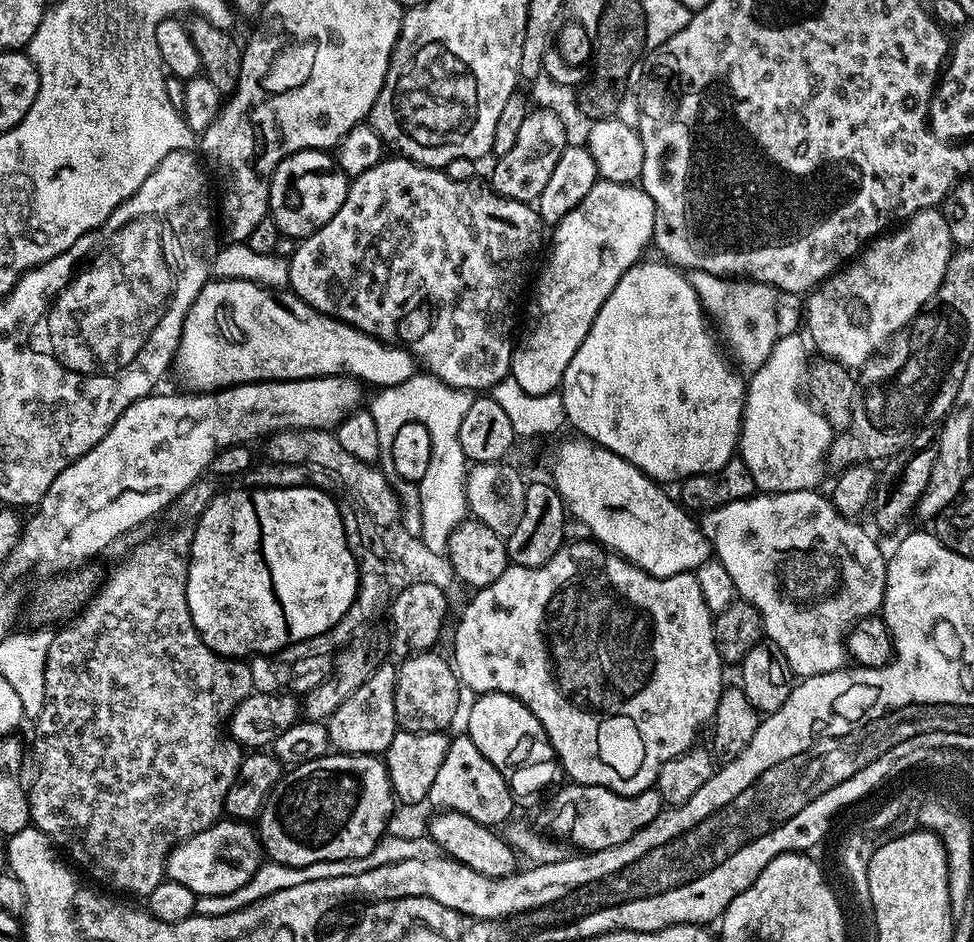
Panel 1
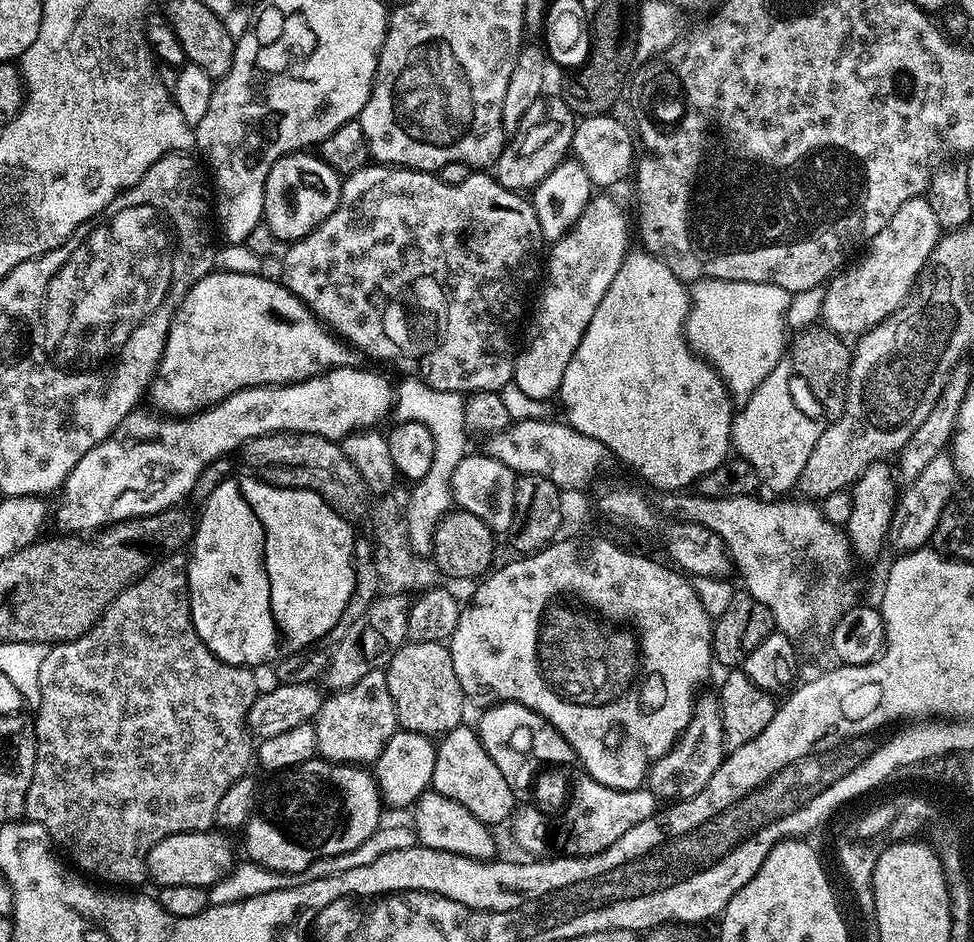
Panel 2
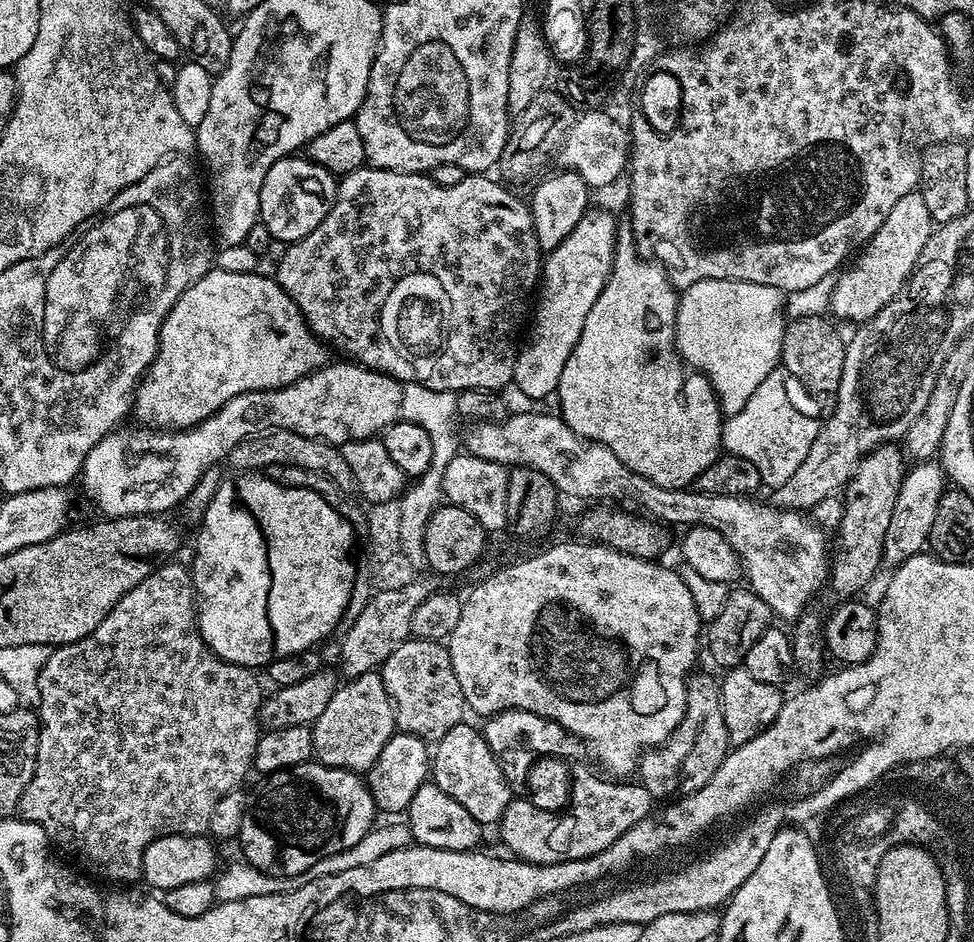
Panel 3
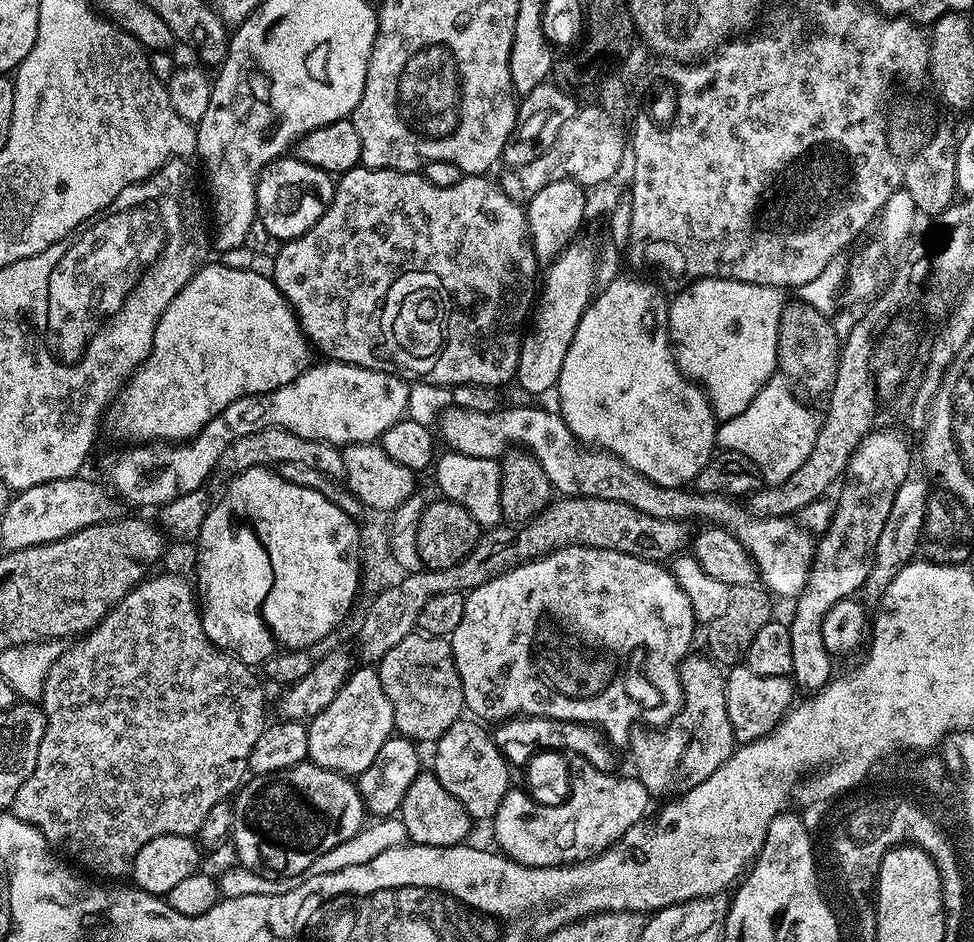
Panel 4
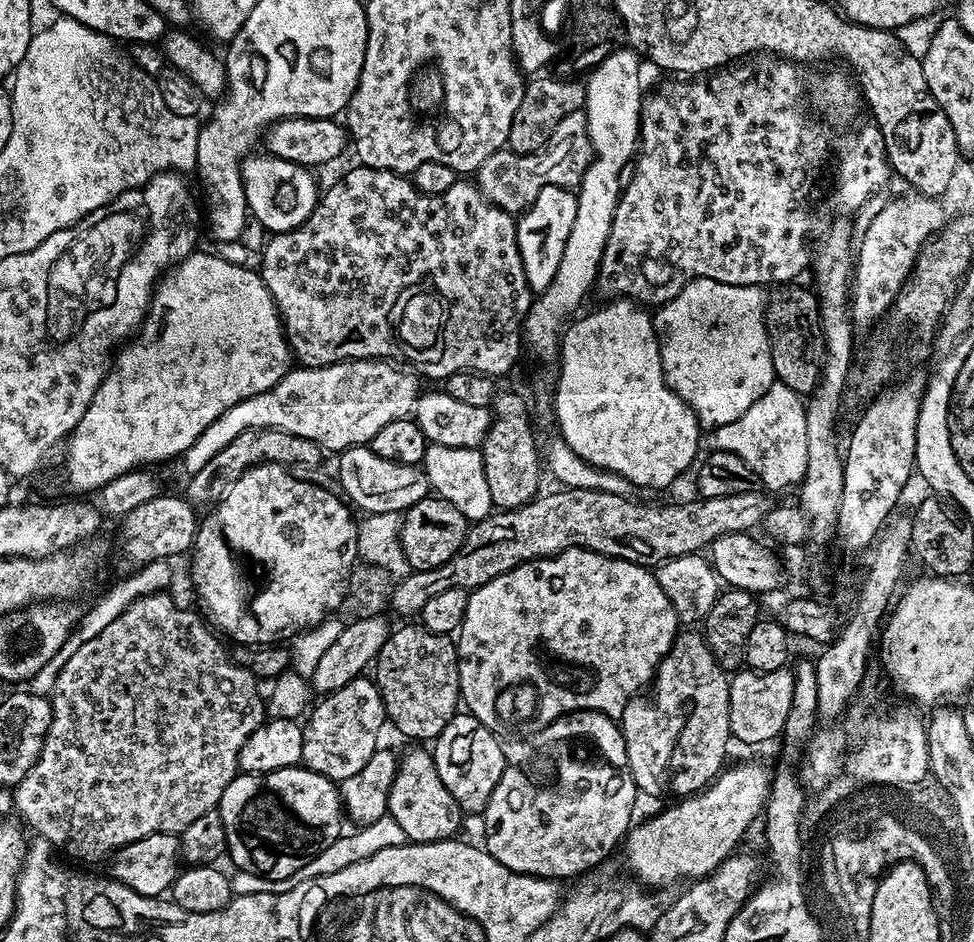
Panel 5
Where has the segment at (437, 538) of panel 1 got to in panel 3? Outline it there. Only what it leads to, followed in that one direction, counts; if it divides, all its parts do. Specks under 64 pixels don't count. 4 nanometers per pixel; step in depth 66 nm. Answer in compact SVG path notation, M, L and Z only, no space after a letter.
M408 382L403 385L399 419L409 420L418 426L422 426L422 430L426 430L434 442L434 458L430 462L430 470L426 470L426 474L419 476L415 483L413 483L416 485L413 486L412 484L403 493L402 499L399 501L400 549L415 566L425 563L424 539L426 538L426 528L430 518L436 513L437 508L441 507L442 501L445 499L443 472L446 470L446 466L458 454L456 395L457 393L454 392L435 392L424 384Z

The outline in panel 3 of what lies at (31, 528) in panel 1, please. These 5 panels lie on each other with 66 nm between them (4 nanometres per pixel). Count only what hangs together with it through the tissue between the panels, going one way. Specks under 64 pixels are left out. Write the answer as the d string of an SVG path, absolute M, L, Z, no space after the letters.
M354 362L344 363L348 364L325 365L288 387L236 395L226 406L193 428L150 429L135 426L108 432L84 459L80 480L105 517L162 514L183 503L202 474L221 463L230 450L246 437L280 428L337 446L354 439L371 439L399 419L403 385L387 373Z

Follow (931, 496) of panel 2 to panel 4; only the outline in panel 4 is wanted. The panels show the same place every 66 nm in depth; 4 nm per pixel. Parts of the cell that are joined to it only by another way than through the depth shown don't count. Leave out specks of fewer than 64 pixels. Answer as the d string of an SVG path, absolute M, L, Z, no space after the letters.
M915 478L905 480L904 484L899 487L890 508L889 517L886 518L885 525L882 526L881 537L878 538L878 544L873 552L871 572L862 589L863 596L865 595L872 602L879 601L890 582L898 576L905 565L915 559L923 537L929 491L928 486Z

